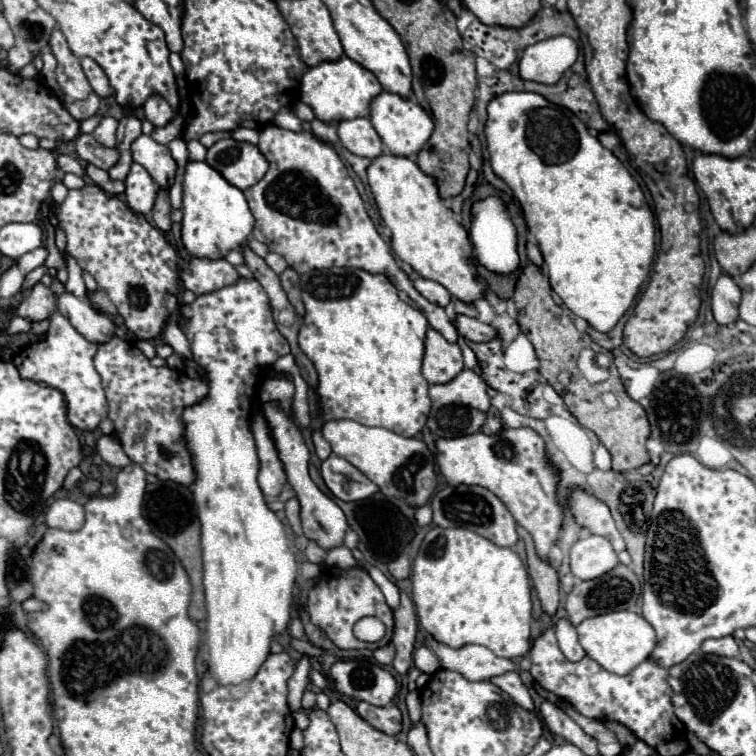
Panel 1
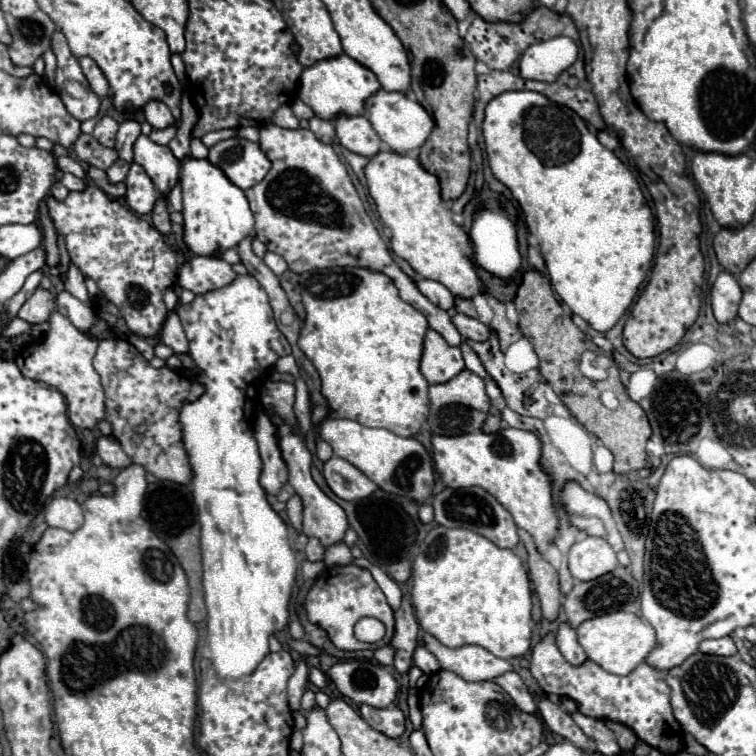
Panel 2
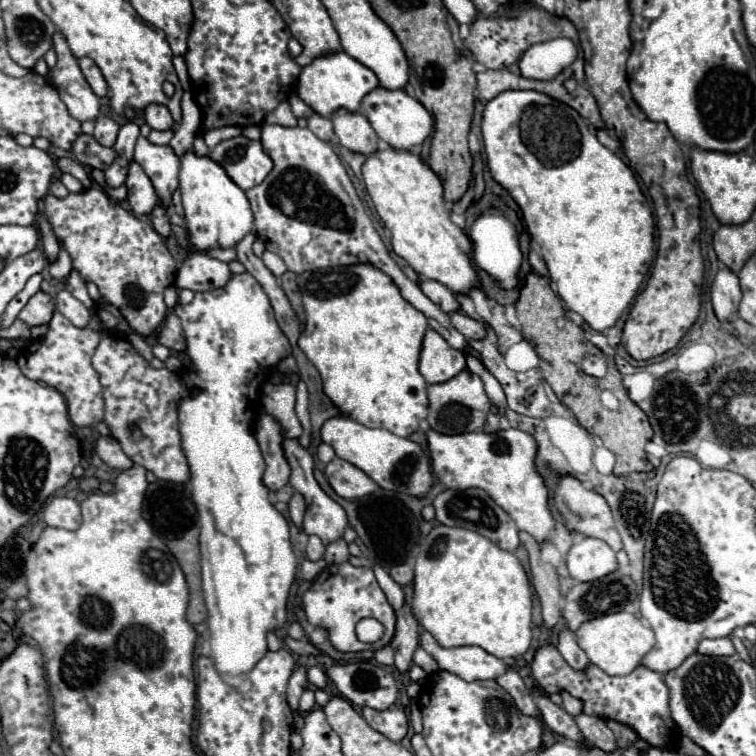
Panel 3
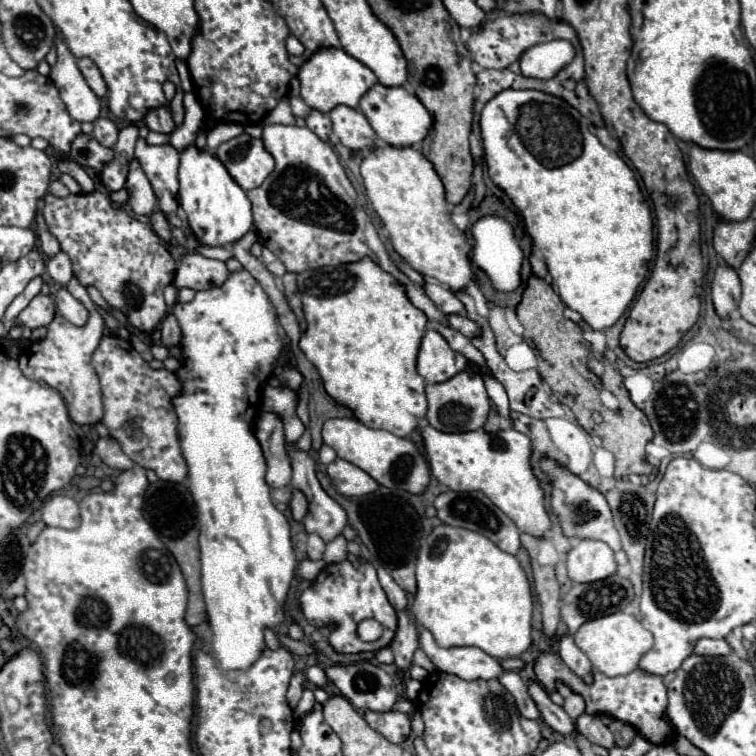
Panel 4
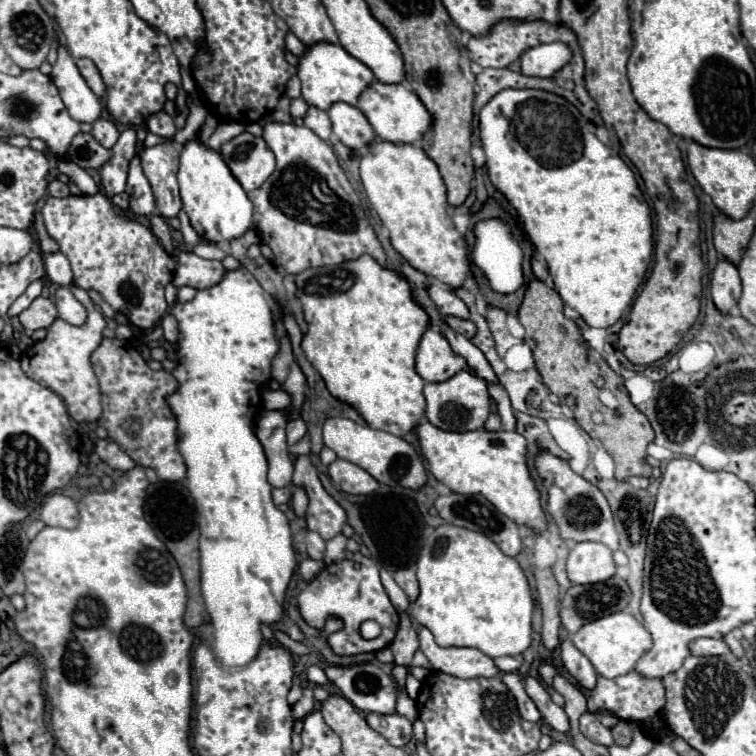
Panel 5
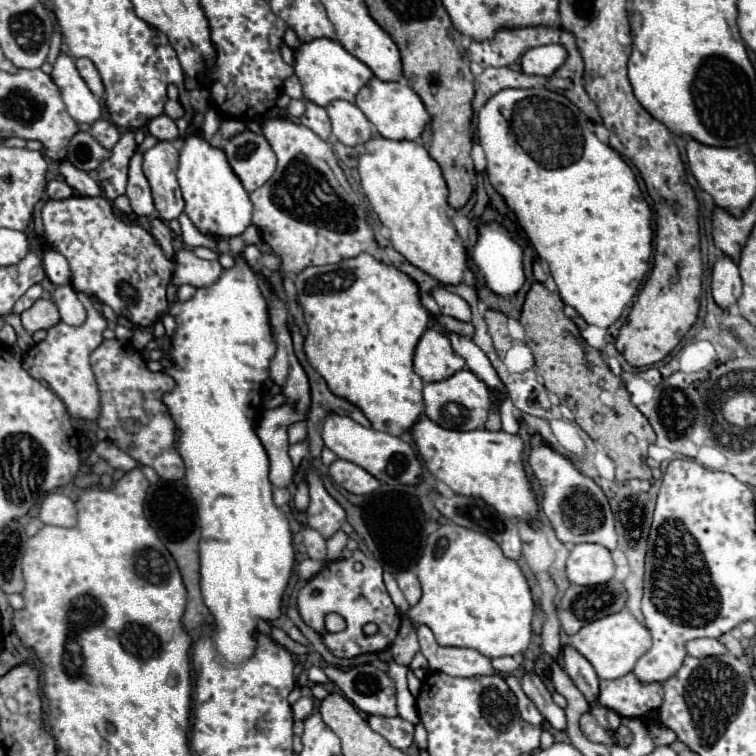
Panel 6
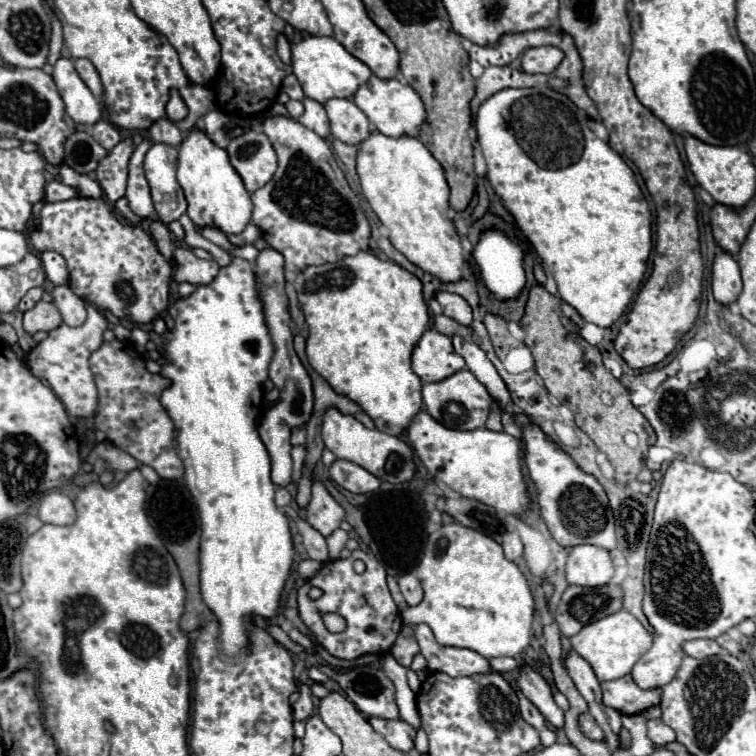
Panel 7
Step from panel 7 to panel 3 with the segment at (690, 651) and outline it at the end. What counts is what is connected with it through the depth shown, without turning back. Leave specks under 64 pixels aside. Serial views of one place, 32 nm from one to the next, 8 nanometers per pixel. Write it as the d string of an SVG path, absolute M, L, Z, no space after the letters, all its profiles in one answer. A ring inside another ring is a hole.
M718 638L718 640L702 640L698 644L698 652L708 656L732 656L736 650L730 638Z

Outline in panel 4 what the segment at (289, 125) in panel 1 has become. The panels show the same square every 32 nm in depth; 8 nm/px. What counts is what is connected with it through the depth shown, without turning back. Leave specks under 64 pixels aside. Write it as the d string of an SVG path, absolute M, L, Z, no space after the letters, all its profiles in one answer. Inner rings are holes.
M288 98L280 100L280 104L266 116L268 124L296 124L296 118L290 112L290 104Z

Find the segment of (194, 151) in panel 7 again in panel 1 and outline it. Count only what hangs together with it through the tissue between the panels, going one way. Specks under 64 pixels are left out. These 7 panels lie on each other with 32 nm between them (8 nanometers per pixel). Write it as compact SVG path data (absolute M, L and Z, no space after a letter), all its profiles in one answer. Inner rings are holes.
M188 162L186 166L182 212L182 244L192 258L224 258L230 250L240 248L254 230L252 212L242 190L228 184L206 162Z

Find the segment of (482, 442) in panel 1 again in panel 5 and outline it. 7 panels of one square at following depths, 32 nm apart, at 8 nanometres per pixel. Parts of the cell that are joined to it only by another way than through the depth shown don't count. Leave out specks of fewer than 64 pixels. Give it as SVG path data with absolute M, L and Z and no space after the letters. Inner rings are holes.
M430 422L416 428L422 454L430 472L452 492L484 494L502 514L532 532L542 532L548 526L542 510L540 492L526 464L526 438L518 432L474 430L474 432L444 432Z

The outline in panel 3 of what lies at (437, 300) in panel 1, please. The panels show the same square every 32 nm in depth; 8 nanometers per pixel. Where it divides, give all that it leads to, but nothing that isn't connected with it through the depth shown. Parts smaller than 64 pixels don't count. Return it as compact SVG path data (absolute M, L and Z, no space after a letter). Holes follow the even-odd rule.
M422 278L420 280L420 290L436 304L436 306L440 306L444 312L458 312L458 302L456 302L456 296L444 286L444 284L440 284L440 282L436 282L436 280L426 280L426 278Z

